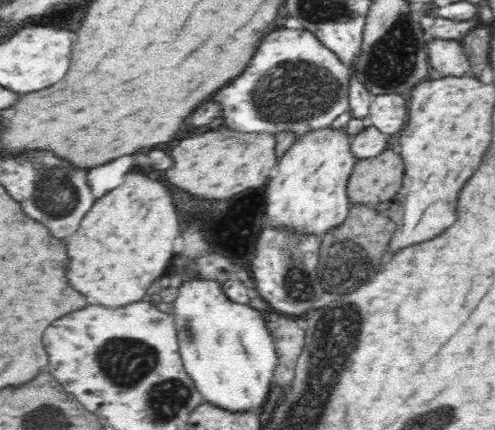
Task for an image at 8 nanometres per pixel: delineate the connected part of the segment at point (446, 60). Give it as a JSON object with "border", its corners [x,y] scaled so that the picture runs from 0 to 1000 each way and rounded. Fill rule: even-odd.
{"border":[[[875,84],[863,100],[867,109],[865,144],[889,177],[903,172],[929,177],[947,167],[945,133],[929,93],[905,93]]]}

